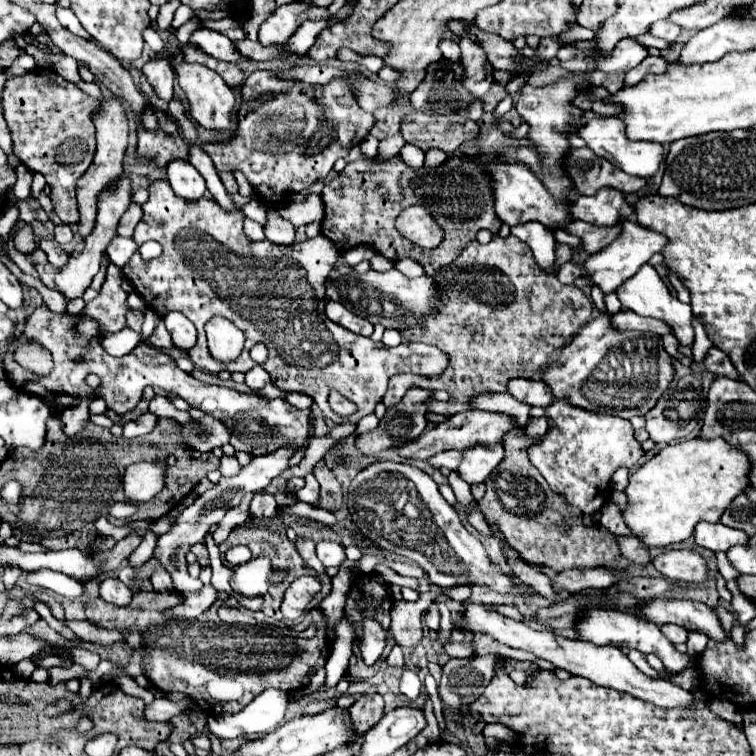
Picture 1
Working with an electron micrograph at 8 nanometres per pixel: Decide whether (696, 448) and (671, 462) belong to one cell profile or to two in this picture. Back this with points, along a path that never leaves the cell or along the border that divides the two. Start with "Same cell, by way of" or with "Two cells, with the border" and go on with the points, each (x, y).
Same cell, by way of (683, 455)

